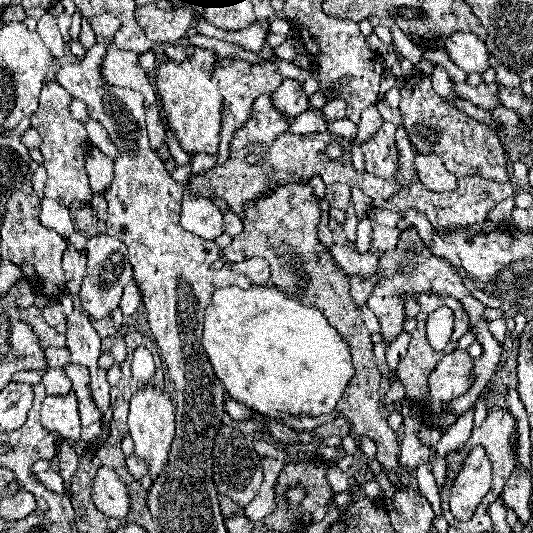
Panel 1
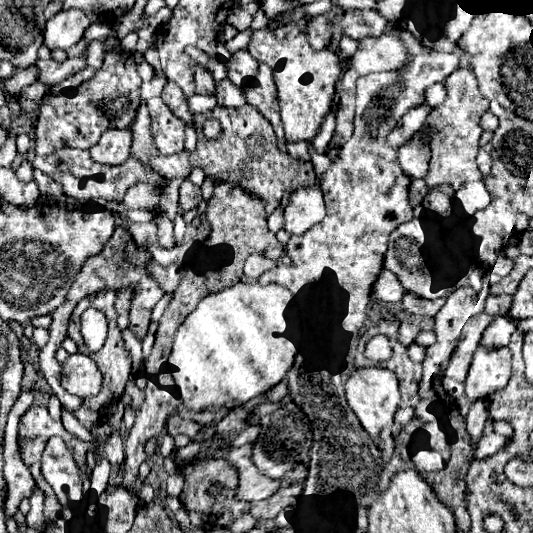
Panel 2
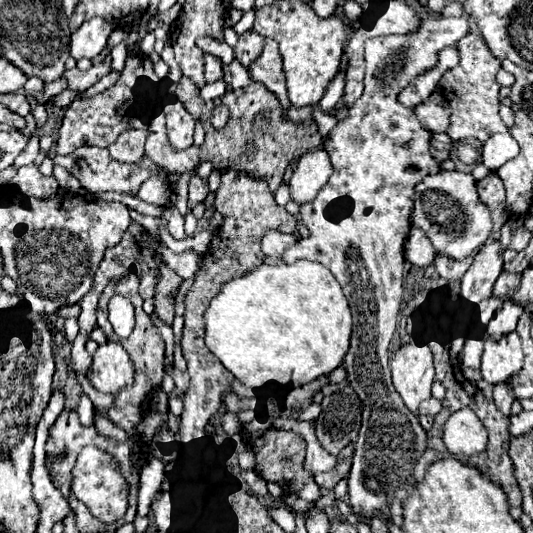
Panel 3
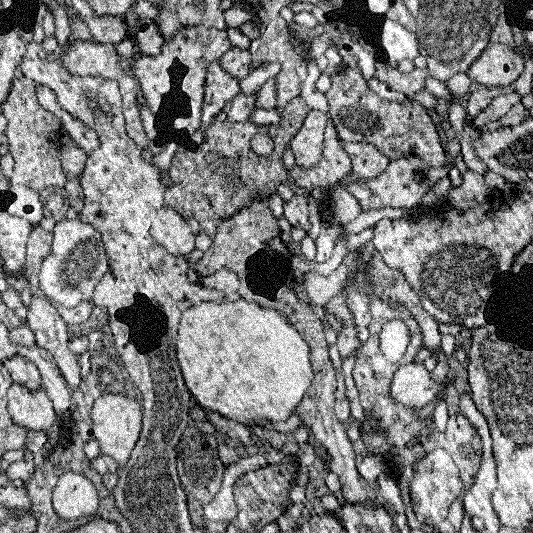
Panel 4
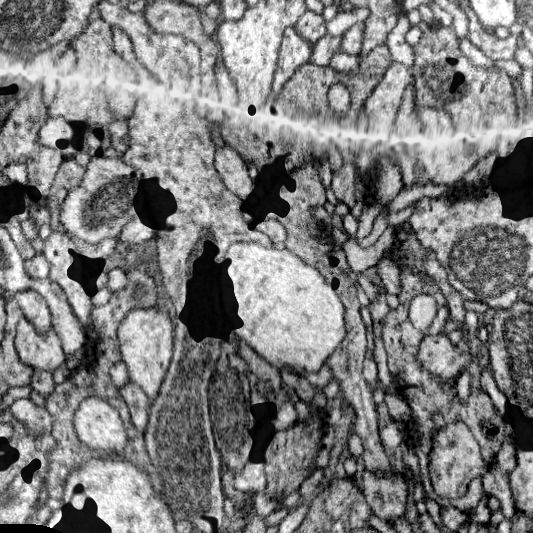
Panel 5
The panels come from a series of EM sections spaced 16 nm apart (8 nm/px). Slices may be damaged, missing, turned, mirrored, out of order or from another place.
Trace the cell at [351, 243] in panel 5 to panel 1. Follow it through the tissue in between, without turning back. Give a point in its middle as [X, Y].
[360, 289]

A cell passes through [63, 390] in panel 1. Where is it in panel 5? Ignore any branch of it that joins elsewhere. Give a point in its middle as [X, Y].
[33, 306]

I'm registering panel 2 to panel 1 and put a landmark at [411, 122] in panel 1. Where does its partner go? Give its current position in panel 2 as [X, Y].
[130, 97]

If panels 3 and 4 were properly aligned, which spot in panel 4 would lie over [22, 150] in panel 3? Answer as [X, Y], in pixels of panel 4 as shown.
[478, 155]

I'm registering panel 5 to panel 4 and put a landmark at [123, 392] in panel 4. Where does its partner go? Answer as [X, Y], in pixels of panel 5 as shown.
[156, 308]

